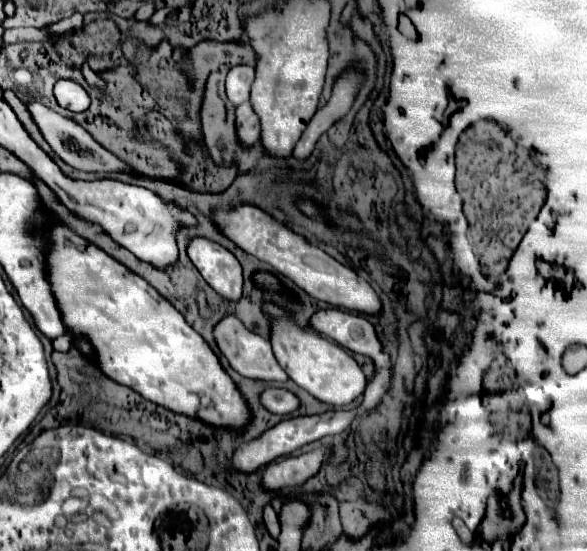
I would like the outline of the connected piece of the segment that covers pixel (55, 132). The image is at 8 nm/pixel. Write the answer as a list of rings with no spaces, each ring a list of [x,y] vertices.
[[[37,101],[27,103],[27,111],[31,113],[31,119],[39,127],[43,139],[49,143],[53,153],[57,157],[61,157],[67,165],[71,165],[79,171],[85,171],[85,173],[135,173],[127,163],[123,163],[119,157],[115,157],[111,151],[107,151],[103,145],[99,145],[77,121],[59,115],[57,111],[53,111]]]

